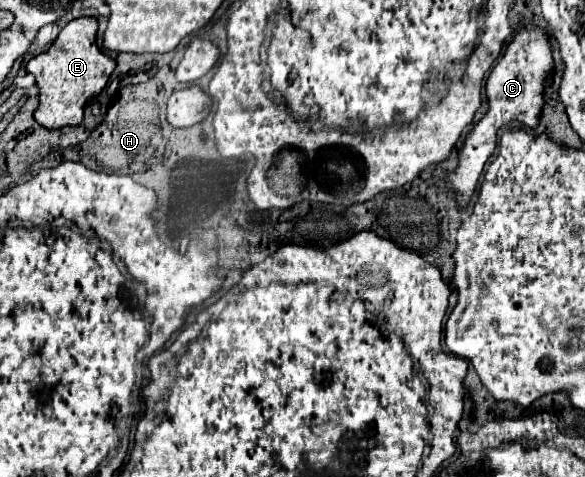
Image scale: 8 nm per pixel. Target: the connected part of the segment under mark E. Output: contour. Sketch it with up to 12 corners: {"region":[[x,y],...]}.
{"region":[[73,19],[27,63],[41,89],[35,121],[79,125],[115,61],[97,19]]}

